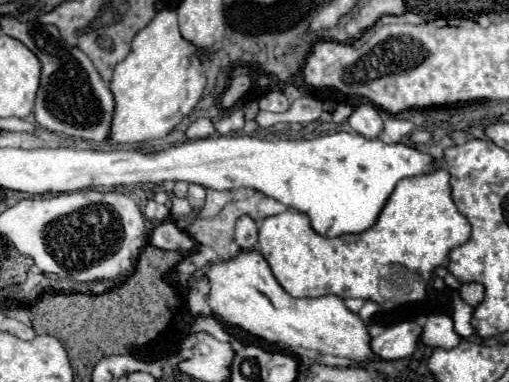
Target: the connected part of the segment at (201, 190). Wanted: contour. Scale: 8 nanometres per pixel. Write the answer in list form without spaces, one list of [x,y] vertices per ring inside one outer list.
[[[191,183],[191,185],[189,185],[189,195],[187,195],[187,199],[189,199],[189,203],[191,203],[191,207],[193,207],[195,211],[201,209],[203,203],[205,203],[205,187]]]

